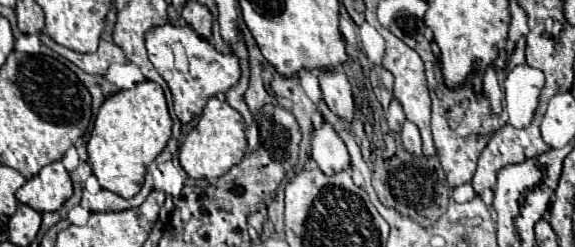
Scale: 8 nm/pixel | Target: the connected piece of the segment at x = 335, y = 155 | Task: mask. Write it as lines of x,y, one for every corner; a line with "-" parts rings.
327,122
319,130
315,130
311,158
317,162
319,170
325,176
333,176
343,170
349,170
349,152
343,140
333,130
333,126

